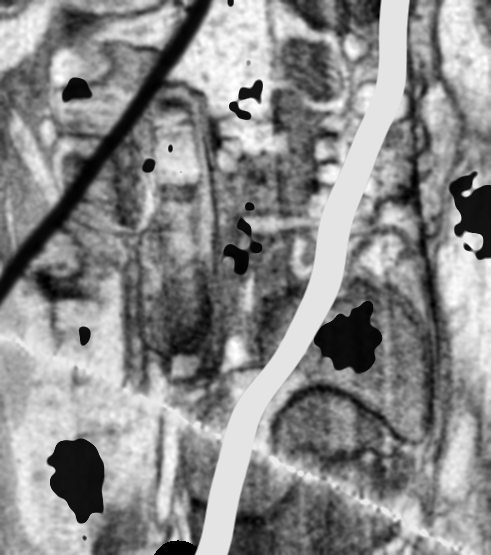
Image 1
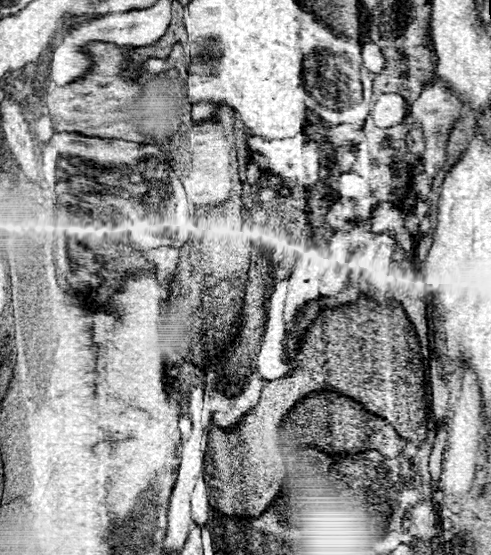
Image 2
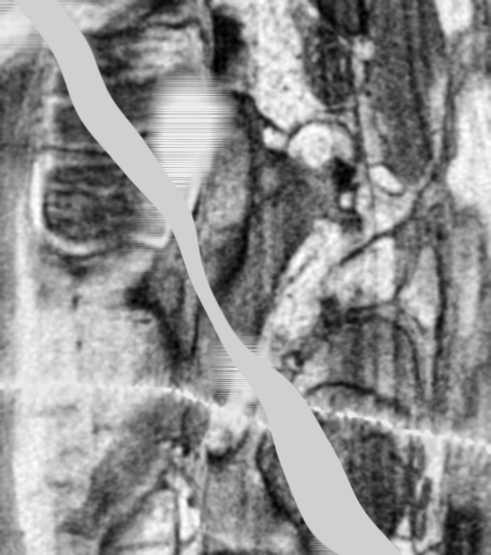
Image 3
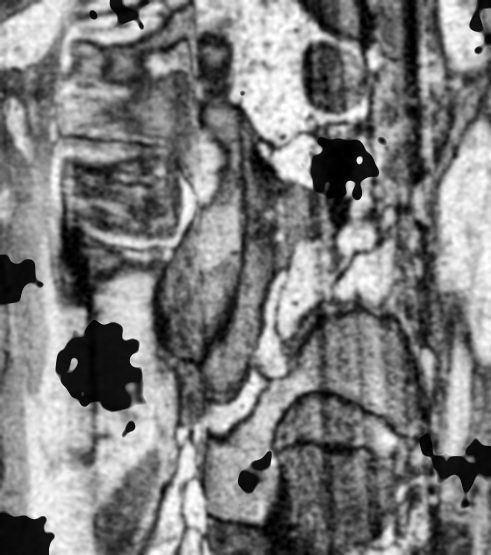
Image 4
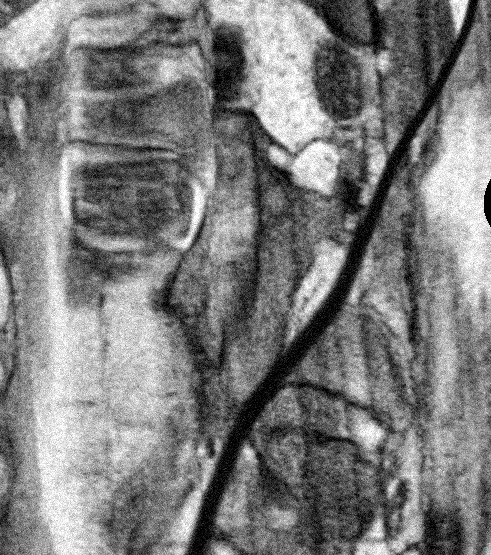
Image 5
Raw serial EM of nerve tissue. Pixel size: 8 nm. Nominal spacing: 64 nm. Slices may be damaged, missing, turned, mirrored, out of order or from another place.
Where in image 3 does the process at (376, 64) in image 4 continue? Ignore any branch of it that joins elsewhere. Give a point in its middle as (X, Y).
(362, 47)

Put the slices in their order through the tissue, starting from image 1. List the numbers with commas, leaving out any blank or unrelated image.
1, 2, 4, 5, 3

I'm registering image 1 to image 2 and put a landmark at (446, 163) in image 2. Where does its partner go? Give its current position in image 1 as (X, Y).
(448, 161)

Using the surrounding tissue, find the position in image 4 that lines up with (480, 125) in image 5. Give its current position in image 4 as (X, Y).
(490, 130)

